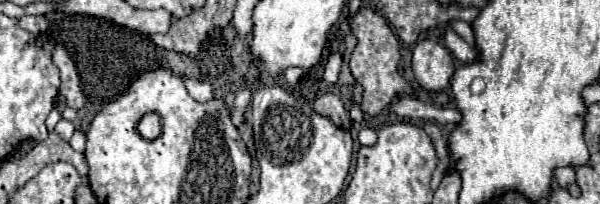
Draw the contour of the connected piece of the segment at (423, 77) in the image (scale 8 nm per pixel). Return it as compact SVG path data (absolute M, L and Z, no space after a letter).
M424 39L414 47L412 69L416 83L424 91L428 93L444 91L452 79L454 67L456 67L454 57L444 45L432 39Z

